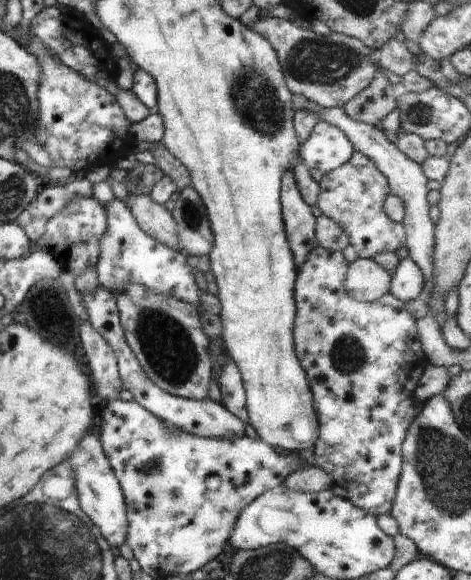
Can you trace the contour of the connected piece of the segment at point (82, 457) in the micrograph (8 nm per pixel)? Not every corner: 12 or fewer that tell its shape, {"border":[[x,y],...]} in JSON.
{"border":[[100,437],[69,462],[82,509],[110,546],[127,542],[127,508]]}

